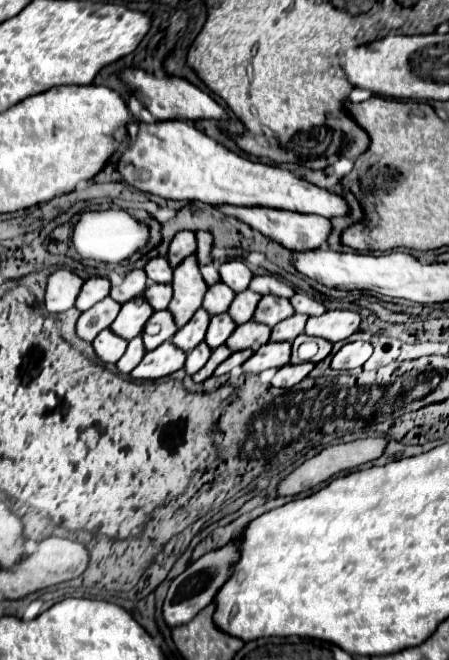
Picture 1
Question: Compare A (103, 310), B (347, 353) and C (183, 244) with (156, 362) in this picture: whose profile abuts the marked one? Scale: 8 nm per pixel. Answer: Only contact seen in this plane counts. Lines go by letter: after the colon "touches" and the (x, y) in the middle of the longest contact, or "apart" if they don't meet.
A: apart
B: apart
C: apart

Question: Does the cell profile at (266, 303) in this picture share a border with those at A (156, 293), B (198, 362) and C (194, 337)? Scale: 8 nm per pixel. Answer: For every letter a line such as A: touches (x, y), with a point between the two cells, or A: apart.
A: apart
B: apart
C: apart

